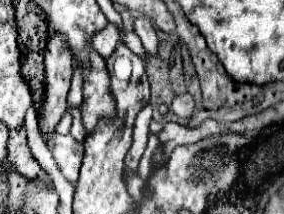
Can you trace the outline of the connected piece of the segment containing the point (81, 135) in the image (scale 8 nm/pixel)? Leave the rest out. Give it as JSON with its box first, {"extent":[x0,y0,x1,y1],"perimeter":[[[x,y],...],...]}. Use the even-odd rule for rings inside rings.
{"extent":[71,109,87,143],"perimeter":[[[71,109],[71,115],[73,115],[71,135],[73,135],[75,139],[79,139],[79,143],[83,143],[85,137],[87,137],[87,133],[85,133],[85,129],[83,129],[83,123],[81,123],[81,111],[79,111],[79,109]]]}

